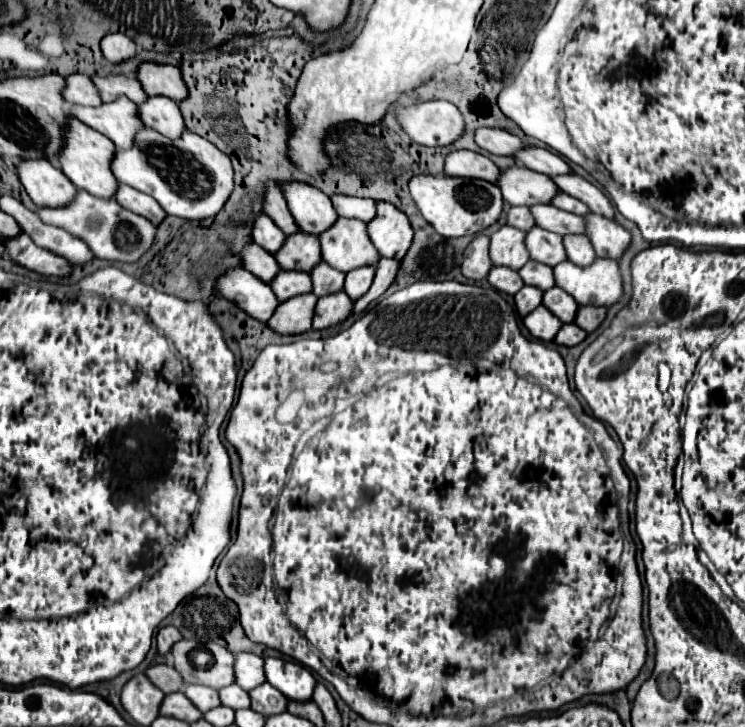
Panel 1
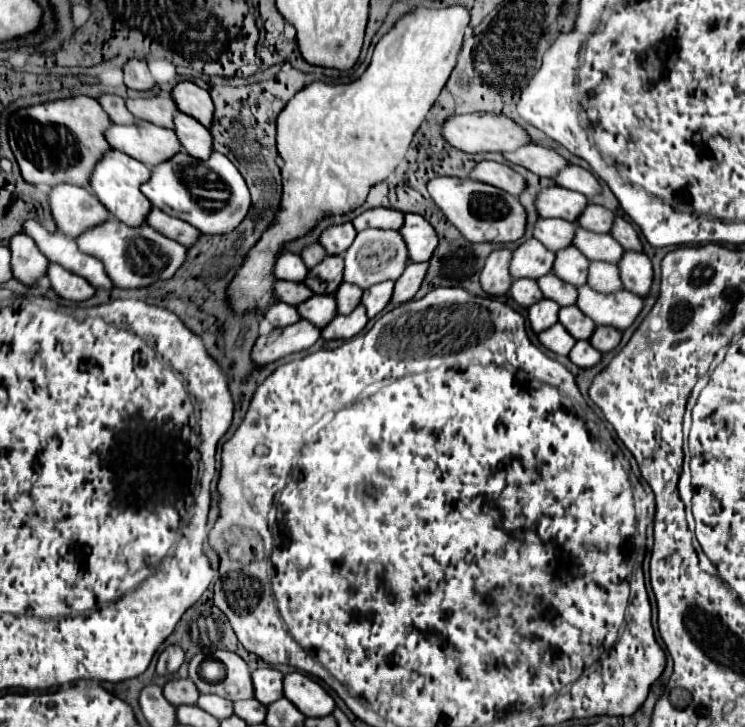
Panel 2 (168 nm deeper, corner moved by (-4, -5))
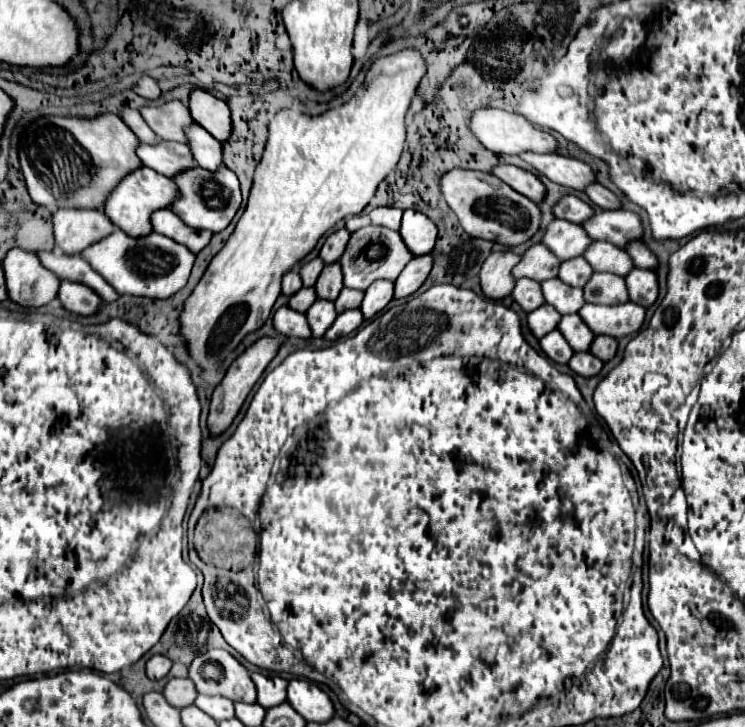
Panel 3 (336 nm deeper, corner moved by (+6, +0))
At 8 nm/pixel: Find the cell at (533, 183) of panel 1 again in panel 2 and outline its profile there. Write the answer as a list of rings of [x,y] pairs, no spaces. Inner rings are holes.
[[[562,187],[542,189],[538,195],[540,217],[562,217],[566,221],[576,221],[588,205],[588,199],[582,193],[574,193]]]

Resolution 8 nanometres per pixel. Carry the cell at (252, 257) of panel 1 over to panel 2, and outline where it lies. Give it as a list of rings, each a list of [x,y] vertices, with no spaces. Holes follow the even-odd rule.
[[[276,281],[276,287],[274,287],[274,297],[288,303],[288,305],[300,305],[304,303],[306,299],[310,299],[314,293],[304,285],[304,283],[282,283],[282,281]]]

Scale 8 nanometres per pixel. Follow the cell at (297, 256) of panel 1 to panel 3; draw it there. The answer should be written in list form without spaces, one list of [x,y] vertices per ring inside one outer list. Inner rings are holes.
[[[332,262],[332,264],[326,264],[322,274],[318,276],[316,280],[316,294],[318,298],[326,298],[326,300],[336,300],[340,290],[344,288],[342,284],[342,270],[340,270],[340,264],[338,262]]]

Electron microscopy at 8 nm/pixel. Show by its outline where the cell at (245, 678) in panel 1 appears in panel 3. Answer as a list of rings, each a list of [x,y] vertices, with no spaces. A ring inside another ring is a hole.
[[[254,672],[250,674],[252,682],[256,684],[256,692],[258,692],[258,704],[262,708],[272,708],[278,706],[286,700],[286,680],[276,676],[276,674],[262,674],[262,672]]]

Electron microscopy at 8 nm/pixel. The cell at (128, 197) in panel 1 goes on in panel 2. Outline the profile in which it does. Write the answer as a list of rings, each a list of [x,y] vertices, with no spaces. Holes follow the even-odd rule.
[[[154,207],[154,209],[150,211],[146,223],[148,223],[152,229],[156,229],[158,233],[162,233],[162,235],[178,241],[178,243],[182,243],[184,247],[192,247],[192,245],[198,241],[198,237],[202,235],[202,233],[200,233],[198,229],[194,229],[192,225],[184,223],[182,219],[176,219],[176,217],[166,215],[166,213],[160,211],[158,207]]]

